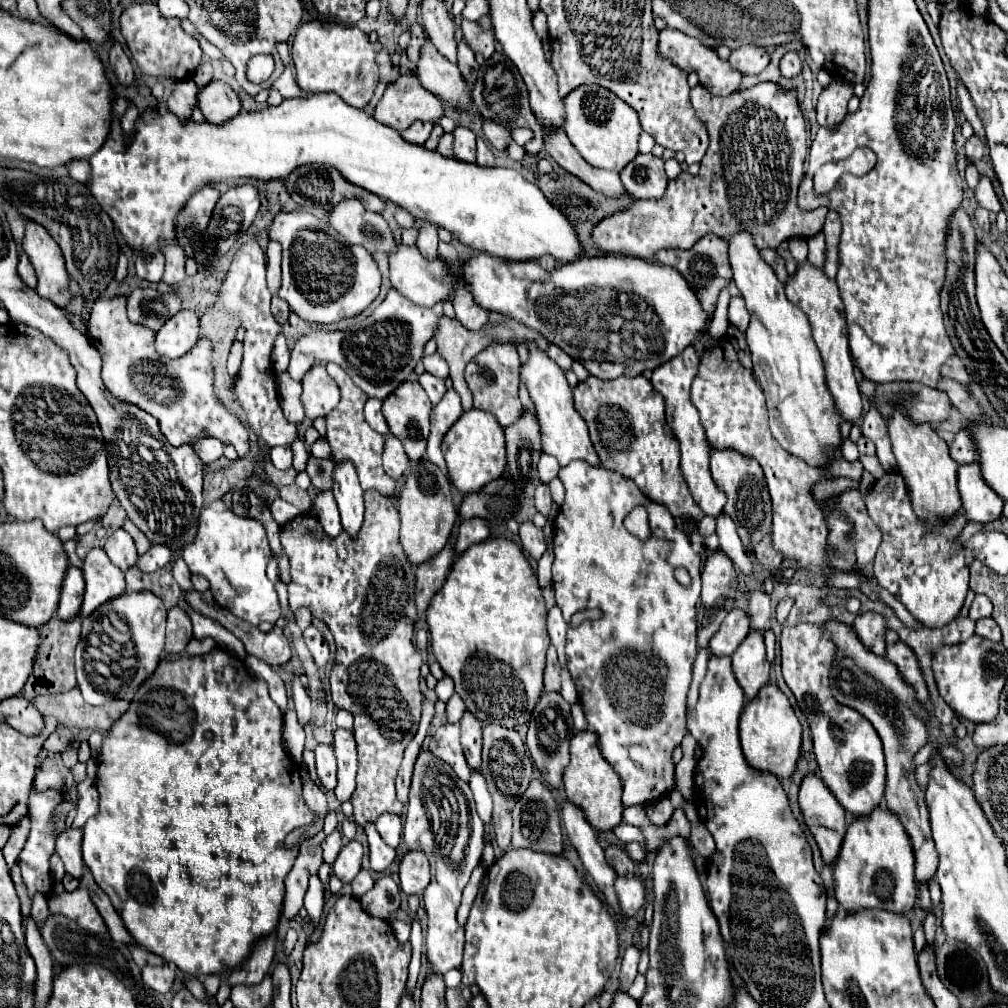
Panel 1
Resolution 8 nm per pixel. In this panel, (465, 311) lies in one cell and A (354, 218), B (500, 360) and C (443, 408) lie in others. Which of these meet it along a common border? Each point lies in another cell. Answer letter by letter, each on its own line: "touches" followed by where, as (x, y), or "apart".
A: apart
B: apart
C: apart

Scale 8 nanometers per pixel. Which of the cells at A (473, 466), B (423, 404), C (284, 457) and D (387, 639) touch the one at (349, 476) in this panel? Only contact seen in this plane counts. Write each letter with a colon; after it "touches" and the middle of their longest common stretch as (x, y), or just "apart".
A: apart
B: apart
C: apart
D: touches (362, 519)

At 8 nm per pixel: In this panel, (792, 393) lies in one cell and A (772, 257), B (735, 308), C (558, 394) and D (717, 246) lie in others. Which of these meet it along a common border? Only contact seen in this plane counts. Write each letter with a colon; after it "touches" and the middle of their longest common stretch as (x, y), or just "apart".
A: touches (771, 268)
B: touches (747, 311)
C: apart
D: touches (729, 259)

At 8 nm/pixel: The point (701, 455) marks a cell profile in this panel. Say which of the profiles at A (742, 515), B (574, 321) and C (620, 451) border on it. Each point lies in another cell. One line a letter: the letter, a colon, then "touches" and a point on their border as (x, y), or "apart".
A: touches (715, 483)
B: touches (673, 356)
C: touches (678, 448)

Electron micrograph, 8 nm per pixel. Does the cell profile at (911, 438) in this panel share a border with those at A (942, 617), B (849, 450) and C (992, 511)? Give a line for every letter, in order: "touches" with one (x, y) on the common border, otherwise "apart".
A: touches (913, 507)
B: apart
C: touches (958, 488)

